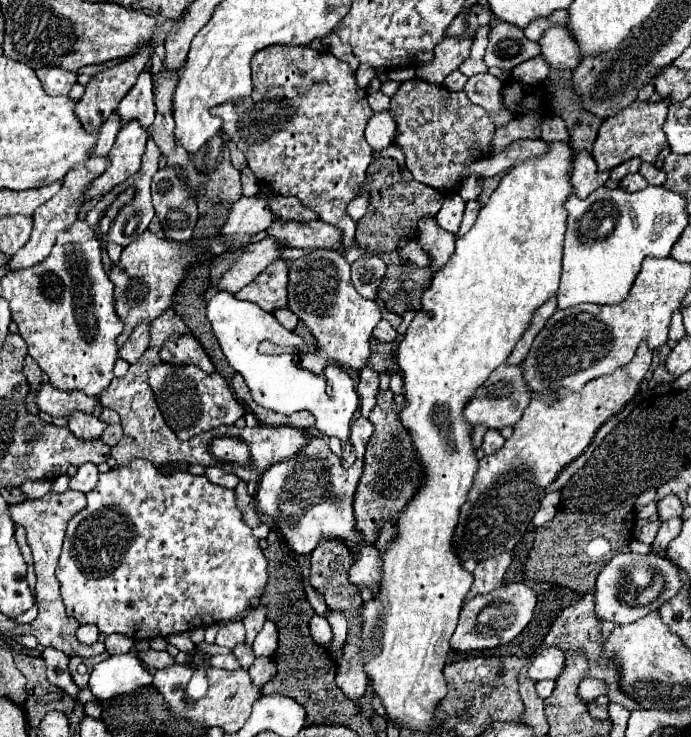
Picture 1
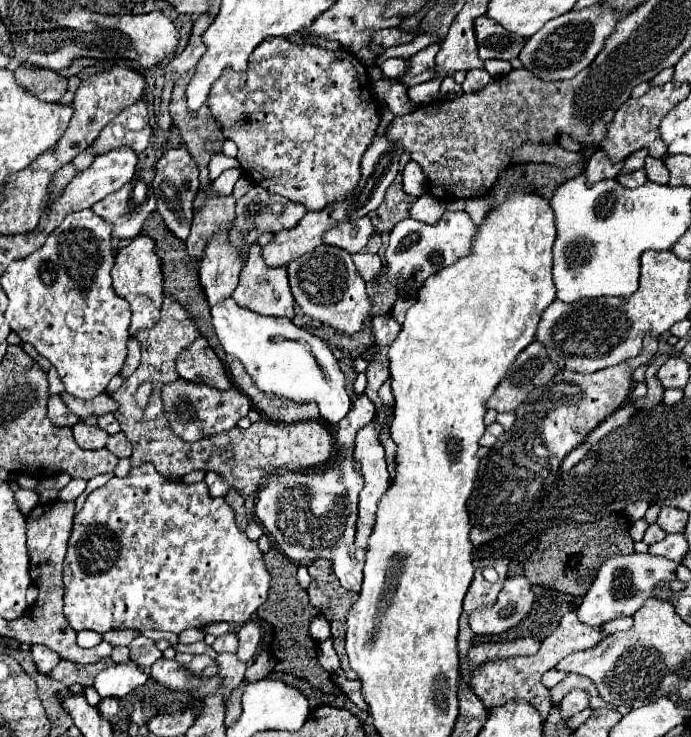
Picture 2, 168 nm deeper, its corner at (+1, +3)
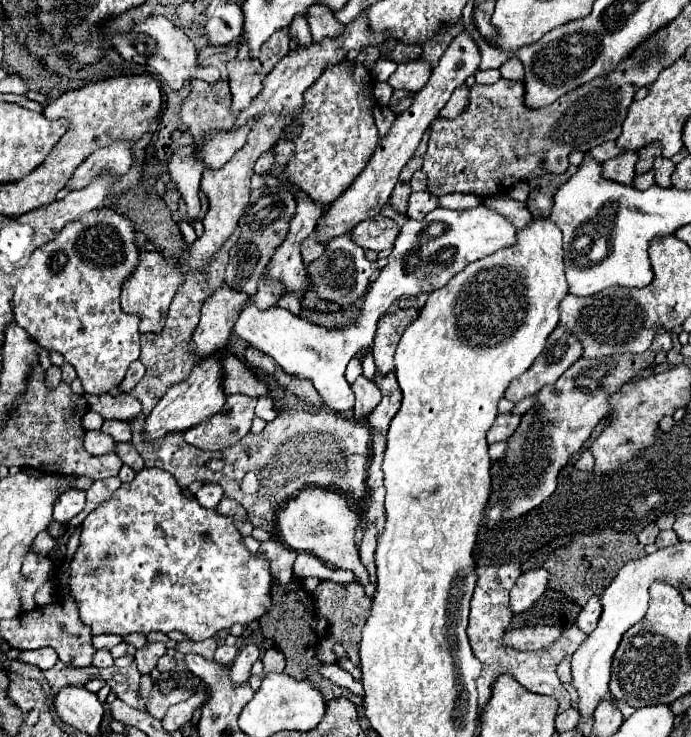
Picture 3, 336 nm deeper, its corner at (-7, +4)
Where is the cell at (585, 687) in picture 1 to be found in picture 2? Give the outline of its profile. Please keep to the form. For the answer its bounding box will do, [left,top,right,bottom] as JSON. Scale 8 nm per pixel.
[559,689,589,719]

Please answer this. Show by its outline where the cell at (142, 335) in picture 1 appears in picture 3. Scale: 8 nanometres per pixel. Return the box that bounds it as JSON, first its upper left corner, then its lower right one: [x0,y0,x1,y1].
[119,362,145,392]

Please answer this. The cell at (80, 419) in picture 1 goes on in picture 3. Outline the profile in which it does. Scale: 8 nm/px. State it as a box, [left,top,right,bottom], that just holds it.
[85,430,115,456]

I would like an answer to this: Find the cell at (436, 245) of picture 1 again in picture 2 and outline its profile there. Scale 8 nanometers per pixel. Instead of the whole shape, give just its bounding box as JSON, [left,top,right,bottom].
[409,193,447,223]

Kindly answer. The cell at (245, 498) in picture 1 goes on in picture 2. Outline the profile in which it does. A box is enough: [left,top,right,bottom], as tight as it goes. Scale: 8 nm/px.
[225,489,247,531]

